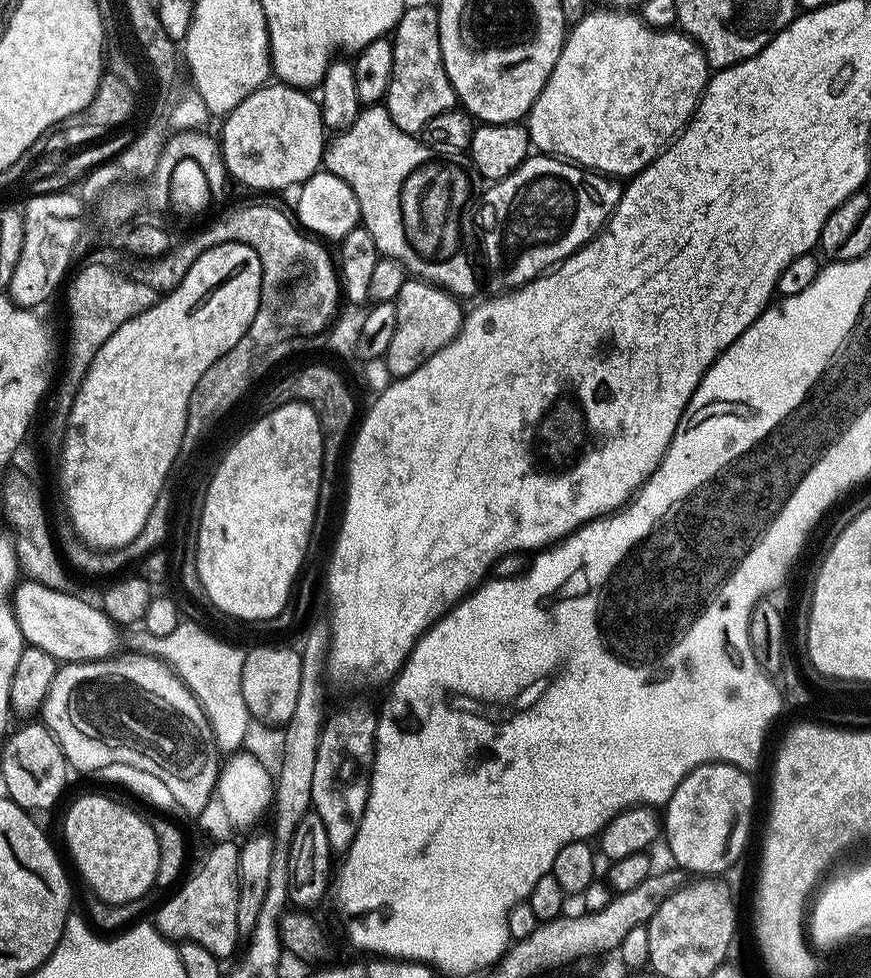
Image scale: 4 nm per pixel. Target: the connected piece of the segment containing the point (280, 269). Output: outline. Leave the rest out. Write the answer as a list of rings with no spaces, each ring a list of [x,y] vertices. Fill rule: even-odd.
[[[244,204],[203,225],[207,232],[212,232],[212,248],[219,244],[245,244],[256,251],[262,262],[260,287],[264,294],[260,301],[264,304],[264,312],[276,312],[276,308],[280,308],[280,316],[260,316],[260,320],[252,320],[256,328],[249,327],[256,332],[256,340],[260,340],[260,344],[268,344],[268,340],[280,340],[280,336],[288,336],[288,332],[308,332],[312,338],[319,337],[320,331],[323,333],[333,323],[338,312],[336,303],[342,300],[342,285],[333,257],[332,260],[328,257],[327,250],[323,248],[325,245],[319,239],[301,231],[297,221],[289,216],[272,204]]]

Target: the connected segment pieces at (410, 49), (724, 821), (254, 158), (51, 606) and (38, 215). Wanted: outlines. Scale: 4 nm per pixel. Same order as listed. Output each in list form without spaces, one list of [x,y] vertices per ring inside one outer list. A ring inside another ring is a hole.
[[[409,3],[390,39],[394,50],[394,66],[390,74],[390,86],[382,103],[388,109],[390,118],[394,118],[394,126],[398,126],[398,130],[419,134],[430,118],[453,111],[458,104],[456,91],[442,62],[437,5]]]
[[[703,764],[698,766],[686,778],[682,778],[682,782],[678,786],[678,790],[674,790],[674,794],[669,798],[666,807],[662,812],[662,836],[666,841],[668,839],[668,852],[676,859],[675,867],[683,870],[685,873],[697,872],[695,875],[700,878],[712,878],[717,874],[724,874],[727,868],[732,868],[740,860],[740,855],[744,852],[744,847],[748,844],[748,835],[752,832],[752,811],[756,808],[756,788],[752,785],[752,780],[747,771],[742,768],[736,768],[733,764]]]
[[[272,82],[228,113],[218,143],[231,179],[254,190],[282,190],[299,187],[319,171],[328,138],[319,101],[304,92],[295,85]]]
[[[24,578],[19,581],[13,597],[18,626],[25,641],[33,648],[46,650],[57,662],[83,662],[85,660],[106,660],[117,655],[116,647],[120,644],[117,625],[104,613],[103,607],[87,604],[75,591],[59,592],[40,585],[36,581]]]
[[[72,190],[47,193],[45,196],[29,195],[27,199],[28,205],[22,208],[22,254],[18,258],[18,266],[14,266],[14,278],[10,278],[7,295],[19,308],[36,310],[39,304],[46,303],[59,288],[61,291],[69,275],[68,267],[75,257],[74,246],[82,234],[79,216],[86,211],[86,205]]]

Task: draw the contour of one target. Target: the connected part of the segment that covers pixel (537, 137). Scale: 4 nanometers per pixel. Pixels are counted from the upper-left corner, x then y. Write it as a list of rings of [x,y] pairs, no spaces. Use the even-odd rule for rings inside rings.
[[[600,8],[584,13],[577,24],[571,25],[570,31],[565,35],[562,54],[558,54],[558,62],[554,62],[554,70],[550,70],[550,78],[546,78],[546,86],[542,86],[542,94],[534,102],[534,106],[528,111],[526,127],[531,147],[537,153],[554,156],[566,160],[570,164],[579,164],[581,168],[589,172],[599,172],[609,178],[631,178],[636,175],[654,158],[658,158],[661,152],[683,132],[688,125],[700,100],[704,96],[704,87],[708,84],[710,65],[704,57],[704,51],[699,44],[679,30],[665,30],[651,28],[645,20],[640,19],[635,11],[619,12],[616,8]]]

